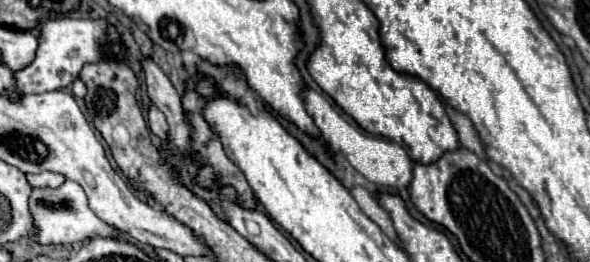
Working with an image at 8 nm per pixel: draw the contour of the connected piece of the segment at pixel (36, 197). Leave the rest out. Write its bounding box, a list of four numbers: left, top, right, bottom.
[29,181,121,245]

